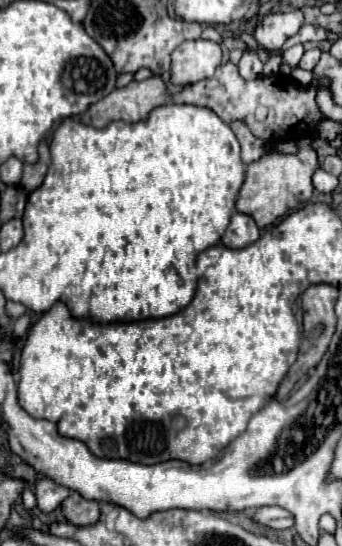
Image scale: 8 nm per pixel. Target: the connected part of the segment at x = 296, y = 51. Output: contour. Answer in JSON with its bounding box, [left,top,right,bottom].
[282,45,304,67]

